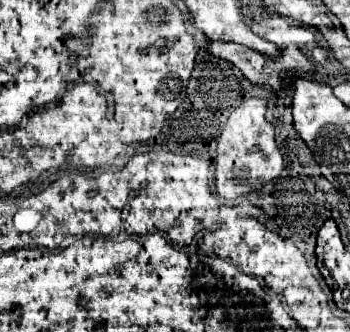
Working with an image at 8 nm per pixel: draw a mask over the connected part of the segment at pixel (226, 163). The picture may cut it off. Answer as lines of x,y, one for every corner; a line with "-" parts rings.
246,99
238,109
232,111
224,131
218,137
218,159
216,159
216,191
224,199
236,199
240,195
260,191
270,179
280,177
284,159
276,147
274,127
266,121
266,101

